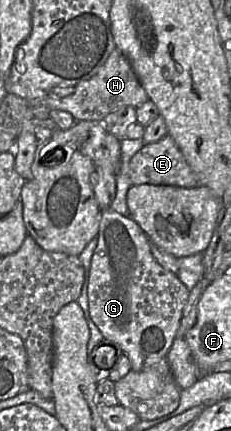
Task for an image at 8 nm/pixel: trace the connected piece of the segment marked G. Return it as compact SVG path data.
M111 207L102 209L97 239L88 275L89 315L103 338L117 344L122 354L128 357L131 370L140 371L165 359L176 338L189 290L176 274L165 270L156 262L148 237L129 216L123 216Z

